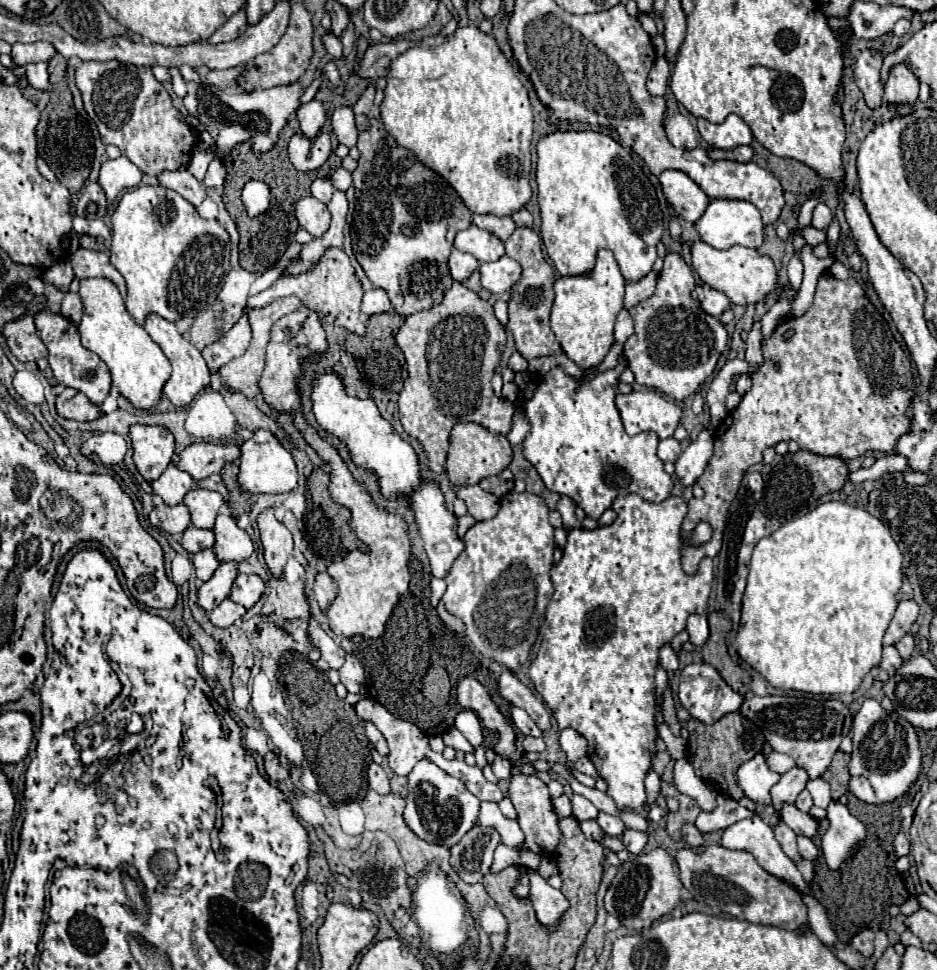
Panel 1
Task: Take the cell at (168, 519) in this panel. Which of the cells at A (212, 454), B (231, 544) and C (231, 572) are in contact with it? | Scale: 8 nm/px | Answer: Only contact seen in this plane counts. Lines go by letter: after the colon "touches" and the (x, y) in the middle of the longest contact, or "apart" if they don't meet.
A: apart
B: apart
C: apart

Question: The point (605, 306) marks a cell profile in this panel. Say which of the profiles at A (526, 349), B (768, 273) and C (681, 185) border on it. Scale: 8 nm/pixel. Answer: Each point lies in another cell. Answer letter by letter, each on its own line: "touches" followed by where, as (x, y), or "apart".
A: touches (550, 315)
B: apart
C: apart

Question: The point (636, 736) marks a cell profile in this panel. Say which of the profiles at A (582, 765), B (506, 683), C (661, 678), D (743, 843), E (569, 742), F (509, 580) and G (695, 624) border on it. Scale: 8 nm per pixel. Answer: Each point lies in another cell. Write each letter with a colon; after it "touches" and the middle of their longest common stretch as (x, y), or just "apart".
A: touches (593, 765)
B: touches (540, 698)
C: touches (654, 685)
D: apart
E: touches (581, 735)
F: touches (549, 600)
G: touches (691, 614)

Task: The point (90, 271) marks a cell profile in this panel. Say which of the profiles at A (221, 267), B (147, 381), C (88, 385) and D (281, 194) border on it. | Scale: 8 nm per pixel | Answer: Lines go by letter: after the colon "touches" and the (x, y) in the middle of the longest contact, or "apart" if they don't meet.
A: touches (119, 273)
B: touches (109, 279)
C: apart
D: apart

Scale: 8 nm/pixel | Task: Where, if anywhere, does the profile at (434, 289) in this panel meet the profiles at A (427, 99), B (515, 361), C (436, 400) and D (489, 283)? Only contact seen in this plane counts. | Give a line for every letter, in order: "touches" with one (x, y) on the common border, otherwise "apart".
A: touches (422, 162)
B: apart
C: touches (432, 305)
D: apart

